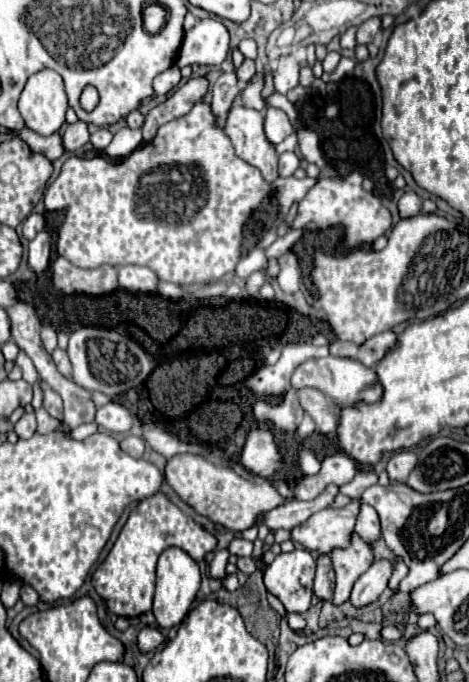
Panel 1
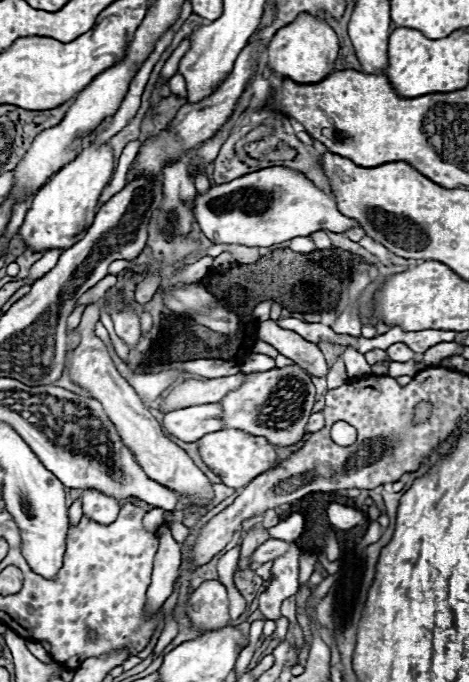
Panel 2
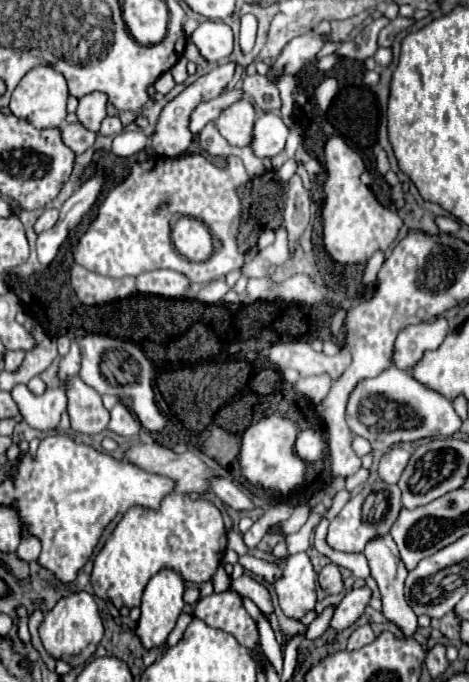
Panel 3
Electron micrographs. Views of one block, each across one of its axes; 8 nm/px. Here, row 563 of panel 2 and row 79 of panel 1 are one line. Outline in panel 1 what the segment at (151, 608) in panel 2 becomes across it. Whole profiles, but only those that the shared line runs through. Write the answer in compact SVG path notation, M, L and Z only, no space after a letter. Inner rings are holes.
M174 64L174 66L170 66L166 72L162 72L162 74L158 74L158 76L154 78L154 92L156 92L158 96L170 94L178 84L180 84L180 68Z

